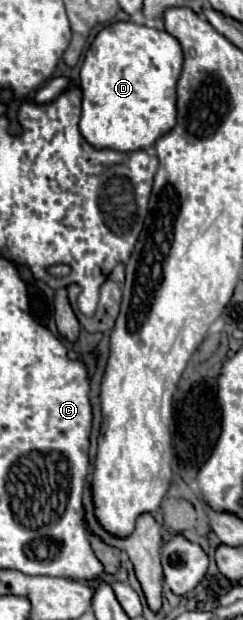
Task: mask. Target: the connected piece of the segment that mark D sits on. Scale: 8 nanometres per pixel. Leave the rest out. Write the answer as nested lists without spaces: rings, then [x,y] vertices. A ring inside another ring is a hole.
[[[113,22],[103,28],[85,54],[80,69],[79,87],[83,92],[83,110],[79,130],[83,138],[97,150],[149,150],[155,140],[175,126],[177,118],[177,80],[181,74],[183,52],[179,42],[165,30],[147,28],[135,22]]]

